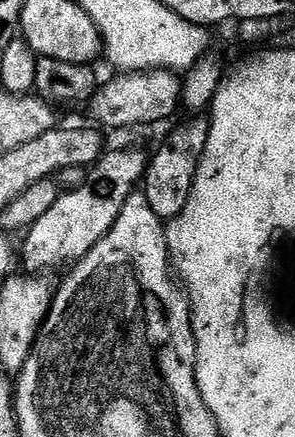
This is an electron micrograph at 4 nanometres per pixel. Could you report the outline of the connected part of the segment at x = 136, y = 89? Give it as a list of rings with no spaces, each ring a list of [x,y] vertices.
[[[166,70],[115,74],[102,88],[103,85],[90,97],[89,105],[100,120],[98,123],[108,124],[111,128],[127,128],[130,124],[155,124],[173,115],[175,107],[181,104],[180,77]]]

